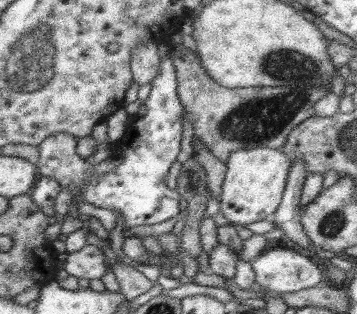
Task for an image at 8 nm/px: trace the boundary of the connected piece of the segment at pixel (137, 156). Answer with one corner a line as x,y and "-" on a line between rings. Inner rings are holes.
161,55
161,72
155,80
151,80
150,95
144,100
145,115
134,117
128,124
125,136
119,141
111,143
115,148
114,157
121,158
121,162
113,168
112,172
104,175
97,175
89,180
89,186
84,193
84,200
97,208
104,208
117,214
118,220
121,220
126,228
135,226
154,225
159,222
165,222
177,217
181,212
179,209
180,195
176,191
170,190
165,184
169,169
176,161
181,144
181,133
183,132
183,114
186,110
181,104
181,96
177,94
176,70
171,58
167,55

